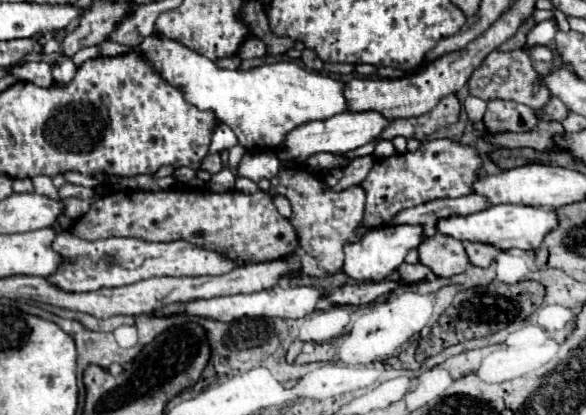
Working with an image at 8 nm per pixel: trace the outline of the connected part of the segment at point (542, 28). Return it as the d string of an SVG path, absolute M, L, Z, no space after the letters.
M552 20L540 22L536 24L536 28L528 34L528 44L526 48L532 48L536 44L544 44L544 46L554 46L554 34L556 34L556 24Z

